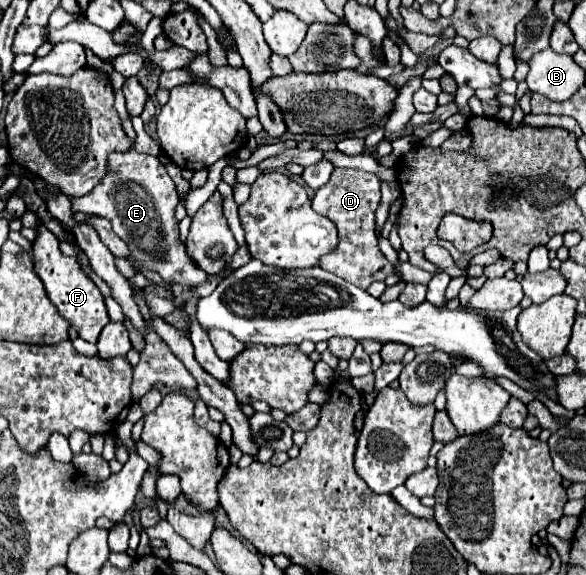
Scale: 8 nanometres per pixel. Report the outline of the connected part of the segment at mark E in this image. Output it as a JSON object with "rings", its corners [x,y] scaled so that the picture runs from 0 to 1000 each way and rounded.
{"rings":[[[229,257],[218,264],[191,264],[184,271],[181,306],[171,320],[154,337],[123,344],[123,355],[126,369],[184,379],[195,403],[218,424],[225,456],[246,470],[266,473],[283,497],[294,501],[297,494],[307,494],[314,501],[334,501],[358,487],[358,477],[324,452],[317,428],[307,417],[307,386],[297,379],[304,358],[300,320],[270,275],[239,268]]]}

